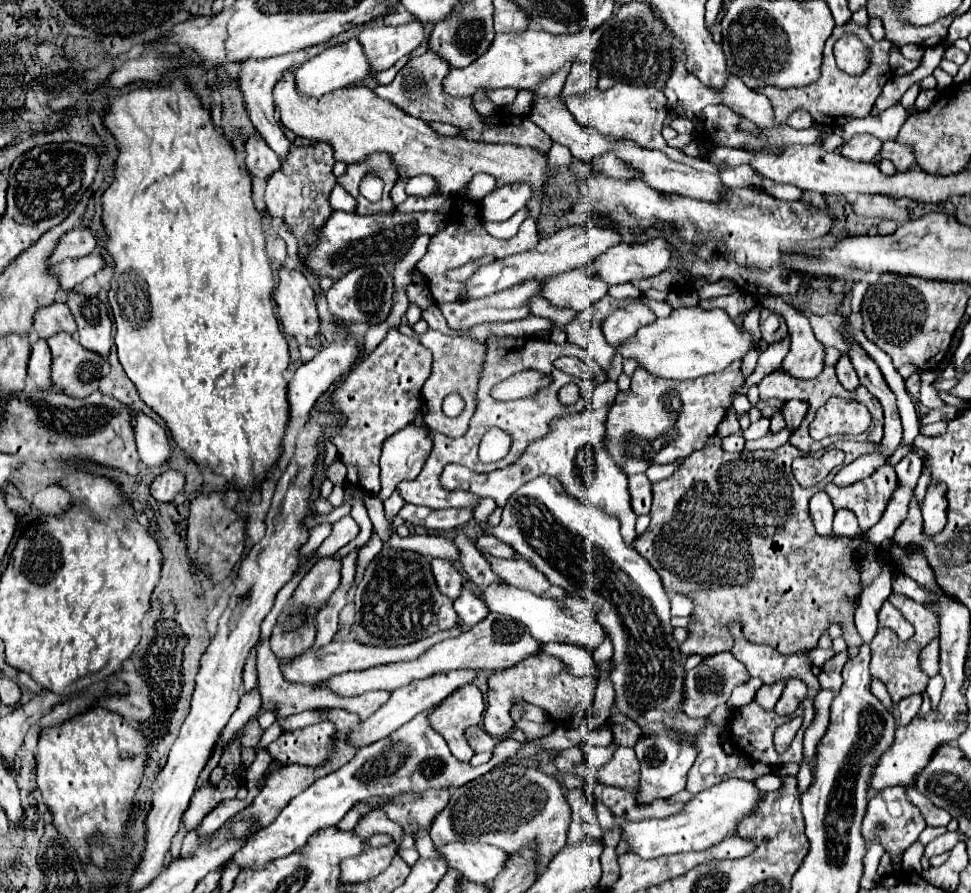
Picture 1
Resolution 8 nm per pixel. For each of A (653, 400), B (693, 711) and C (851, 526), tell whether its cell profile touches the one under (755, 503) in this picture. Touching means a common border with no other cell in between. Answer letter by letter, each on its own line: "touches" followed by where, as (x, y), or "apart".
A: touches (700, 448)
B: touches (716, 652)
C: touches (847, 535)

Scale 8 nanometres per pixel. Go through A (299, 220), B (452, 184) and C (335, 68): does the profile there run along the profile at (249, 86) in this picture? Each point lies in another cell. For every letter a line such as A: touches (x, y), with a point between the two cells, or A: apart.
A: touches (287, 153)
B: touches (276, 82)
C: touches (326, 49)

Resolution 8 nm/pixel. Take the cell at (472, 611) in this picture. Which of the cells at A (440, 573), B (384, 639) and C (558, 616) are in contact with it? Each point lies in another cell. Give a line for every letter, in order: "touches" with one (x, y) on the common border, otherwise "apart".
A: touches (459, 592)
B: touches (454, 611)
C: touches (484, 602)

